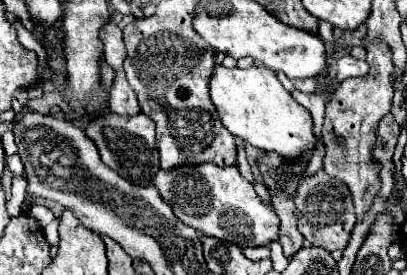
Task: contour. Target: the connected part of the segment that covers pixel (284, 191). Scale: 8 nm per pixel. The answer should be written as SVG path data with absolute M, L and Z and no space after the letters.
M261 153L257 157L257 165L259 165L259 173L265 181L265 187L271 195L271 205L275 209L275 213L279 215L281 219L281 239L279 243L283 245L283 253L285 257L293 257L293 253L297 253L297 249L303 247L303 235L297 231L297 215L295 215L295 193L297 193L297 187L303 179L303 171L305 171L305 161L303 159L287 159L287 157L281 157L277 153Z

